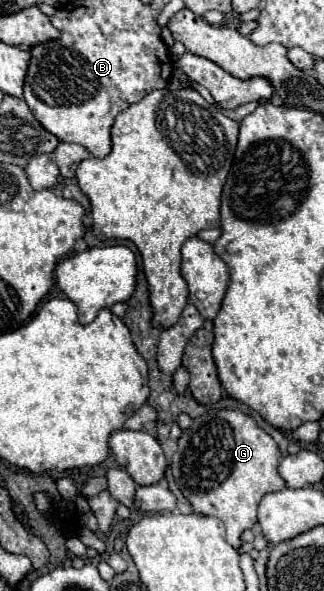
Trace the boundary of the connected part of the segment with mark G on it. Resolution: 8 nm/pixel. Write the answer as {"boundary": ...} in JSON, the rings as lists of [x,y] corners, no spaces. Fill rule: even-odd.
{"boundary":[[[219,409],[219,411],[207,411],[193,419],[191,427],[183,431],[177,443],[177,451],[171,457],[171,473],[183,495],[191,501],[195,507],[195,513],[217,517],[227,527],[227,543],[233,547],[241,545],[241,533],[245,529],[251,529],[257,523],[257,505],[267,493],[281,491],[285,487],[285,481],[281,479],[277,467],[279,467],[279,447],[271,435],[267,435],[253,417],[245,415],[239,409]]]}

